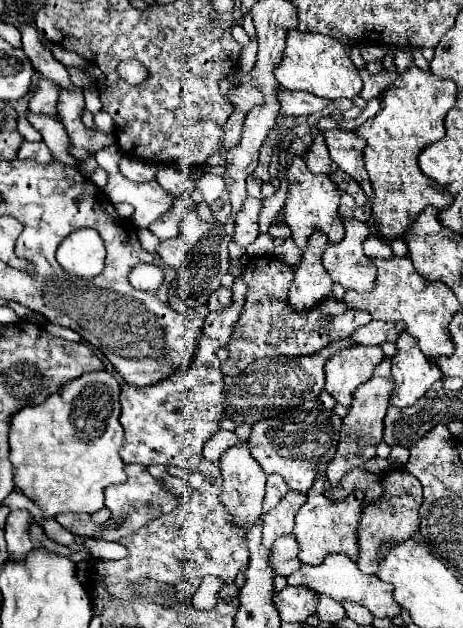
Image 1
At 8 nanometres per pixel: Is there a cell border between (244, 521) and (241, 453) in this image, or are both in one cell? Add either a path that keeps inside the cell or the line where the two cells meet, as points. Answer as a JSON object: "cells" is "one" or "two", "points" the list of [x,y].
{"cells":"one","points":[[254,482]]}

